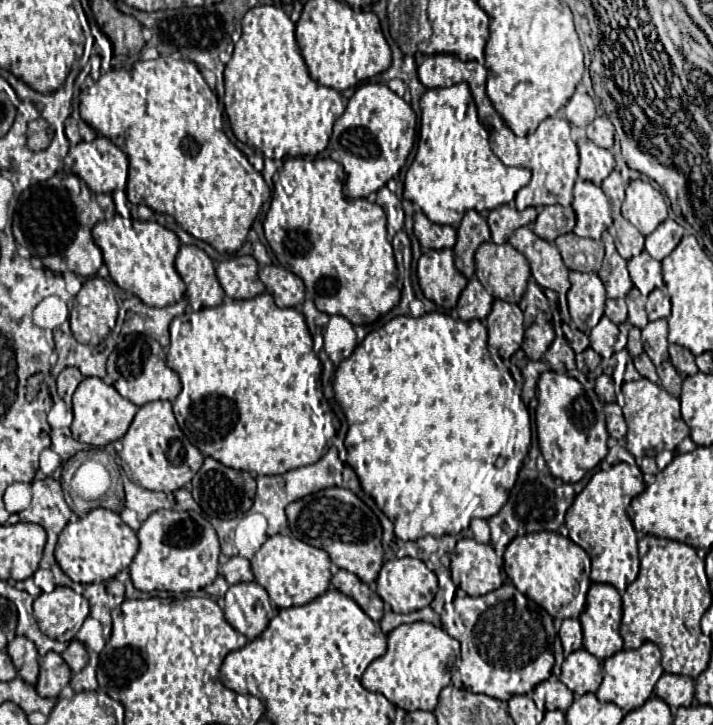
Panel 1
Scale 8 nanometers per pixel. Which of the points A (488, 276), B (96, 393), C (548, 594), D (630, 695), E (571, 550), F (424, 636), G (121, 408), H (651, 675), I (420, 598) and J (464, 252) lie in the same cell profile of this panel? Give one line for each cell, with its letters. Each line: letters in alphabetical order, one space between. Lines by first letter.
A
B G
C E
D H
F
I
J

